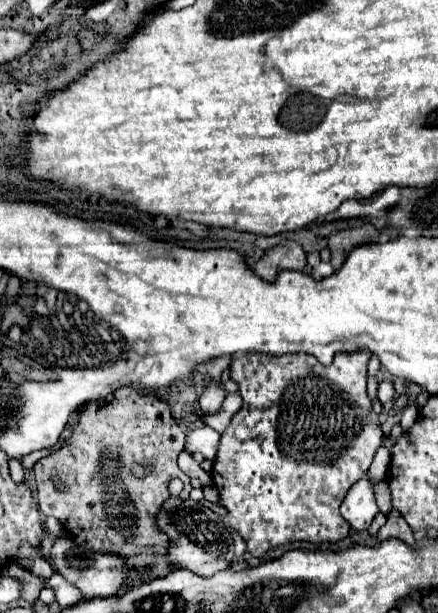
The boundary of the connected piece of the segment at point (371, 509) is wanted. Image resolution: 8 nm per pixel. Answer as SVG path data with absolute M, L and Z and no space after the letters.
M364 477L360 479L346 495L340 511L342 517L352 525L356 531L366 531L374 517L378 515L378 505L374 501L374 485Z

